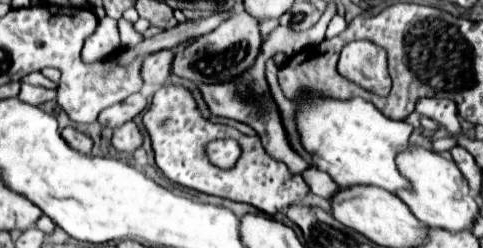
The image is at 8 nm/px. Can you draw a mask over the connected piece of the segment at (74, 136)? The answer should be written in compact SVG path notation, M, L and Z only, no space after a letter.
M65 128L65 130L61 132L61 136L63 136L63 140L65 140L71 148L75 148L77 152L81 152L81 154L91 154L93 142L91 142L91 138L85 136L83 132L79 132L79 130L75 130L75 128Z

